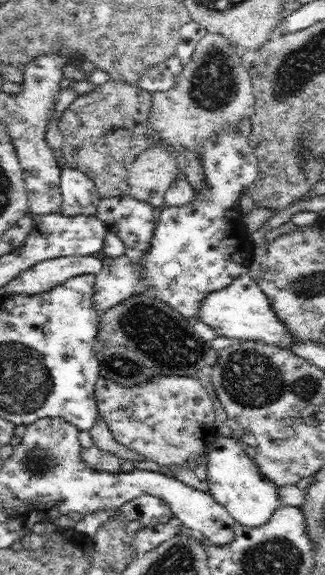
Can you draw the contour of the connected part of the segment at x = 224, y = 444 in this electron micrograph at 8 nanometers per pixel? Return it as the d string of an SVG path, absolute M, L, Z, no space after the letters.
M218 433L206 446L207 483L211 496L245 527L259 527L271 519L279 501L280 489L259 469L257 462L245 454L240 437Z

